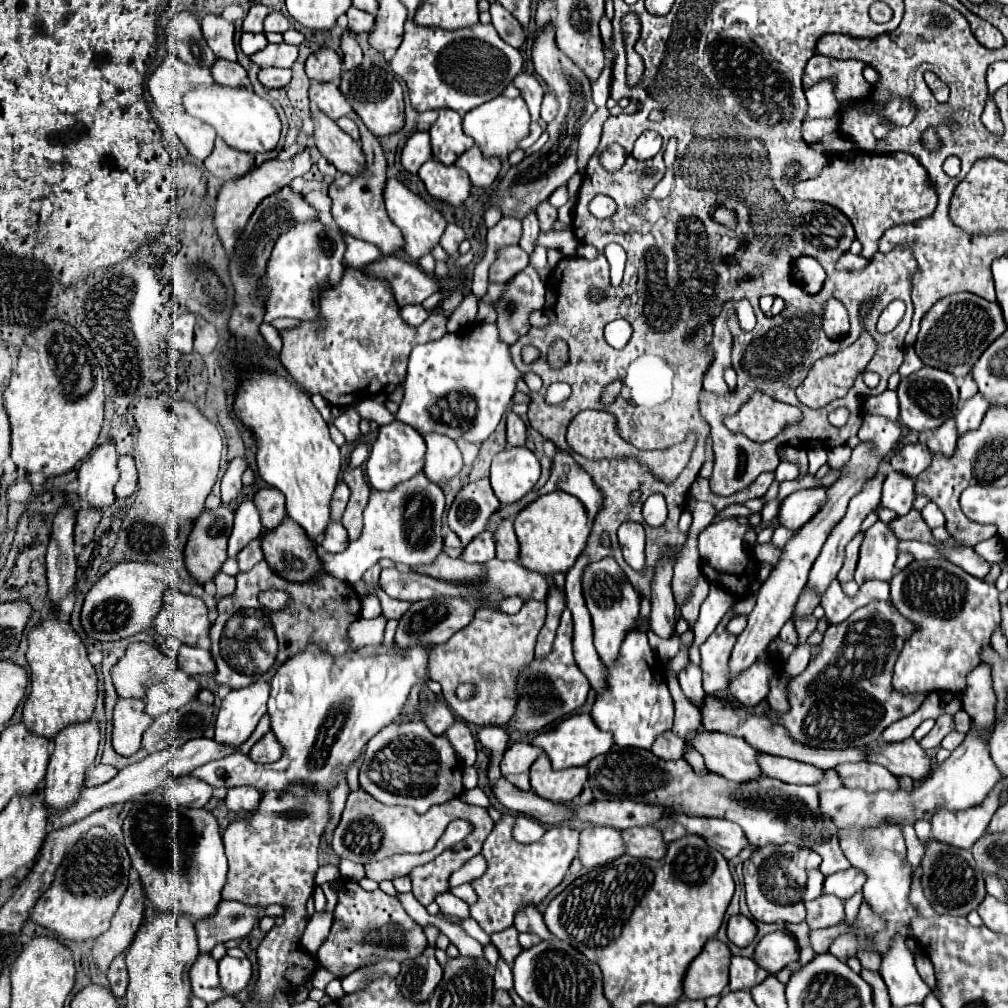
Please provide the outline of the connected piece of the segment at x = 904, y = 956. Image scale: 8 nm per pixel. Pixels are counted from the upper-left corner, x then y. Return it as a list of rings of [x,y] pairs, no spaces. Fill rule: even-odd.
[[[896,935],[888,953],[882,955],[880,975],[890,991],[890,1001],[894,1007],[922,1005],[930,987],[920,979],[914,967],[914,955],[908,951],[904,937]]]

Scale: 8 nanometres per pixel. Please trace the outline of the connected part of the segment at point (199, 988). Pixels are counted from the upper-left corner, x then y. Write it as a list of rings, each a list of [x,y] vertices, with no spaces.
[[[210,953],[198,955],[196,963],[190,969],[190,983],[192,983],[192,993],[202,1001],[206,1001],[208,1005],[226,997],[218,977],[218,963],[212,959]]]

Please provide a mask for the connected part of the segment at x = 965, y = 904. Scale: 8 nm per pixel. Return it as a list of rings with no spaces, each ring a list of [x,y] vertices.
[[[930,841],[926,845],[926,855],[922,859],[922,887],[924,895],[932,903],[932,907],[938,913],[948,913],[948,915],[968,915],[974,911],[980,901],[986,897],[984,889],[984,875],[978,869],[974,857],[970,851],[964,849],[954,849],[950,845],[942,845],[938,841]]]

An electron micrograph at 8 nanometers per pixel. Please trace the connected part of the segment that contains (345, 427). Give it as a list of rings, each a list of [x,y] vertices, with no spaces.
[[[352,405],[346,407],[332,422],[346,435],[346,441],[354,443],[354,441],[360,439],[360,429],[358,429],[360,417],[358,417],[358,413],[356,413],[356,409]]]

